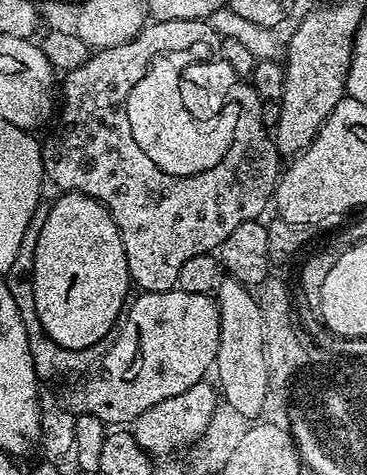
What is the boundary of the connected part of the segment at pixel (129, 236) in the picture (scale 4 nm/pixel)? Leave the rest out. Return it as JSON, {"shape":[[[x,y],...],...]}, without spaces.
{"shape":[[[202,20],[151,21],[143,25],[136,37],[127,38],[112,48],[95,49],[86,62],[74,70],[65,71],[66,79],[63,82],[61,79],[60,82],[62,111],[58,114],[58,127],[51,132],[47,142],[41,143],[45,181],[55,182],[59,186],[57,189],[62,192],[86,194],[106,207],[106,211],[122,231],[130,281],[142,292],[156,293],[175,289],[184,260],[217,251],[242,222],[255,221],[259,217],[258,213],[269,202],[271,205],[276,194],[280,177],[280,155],[275,139],[262,123],[261,98],[250,98],[250,114],[242,116],[240,142],[236,144],[236,149],[228,151],[217,170],[202,174],[201,177],[177,177],[159,173],[155,165],[150,165],[149,159],[142,155],[135,140],[130,139],[129,127],[124,123],[122,114],[122,100],[135,79],[142,75],[142,68],[146,66],[150,55],[163,49],[179,51],[179,47],[189,46],[190,43],[207,41],[211,34],[211,27]]]}

